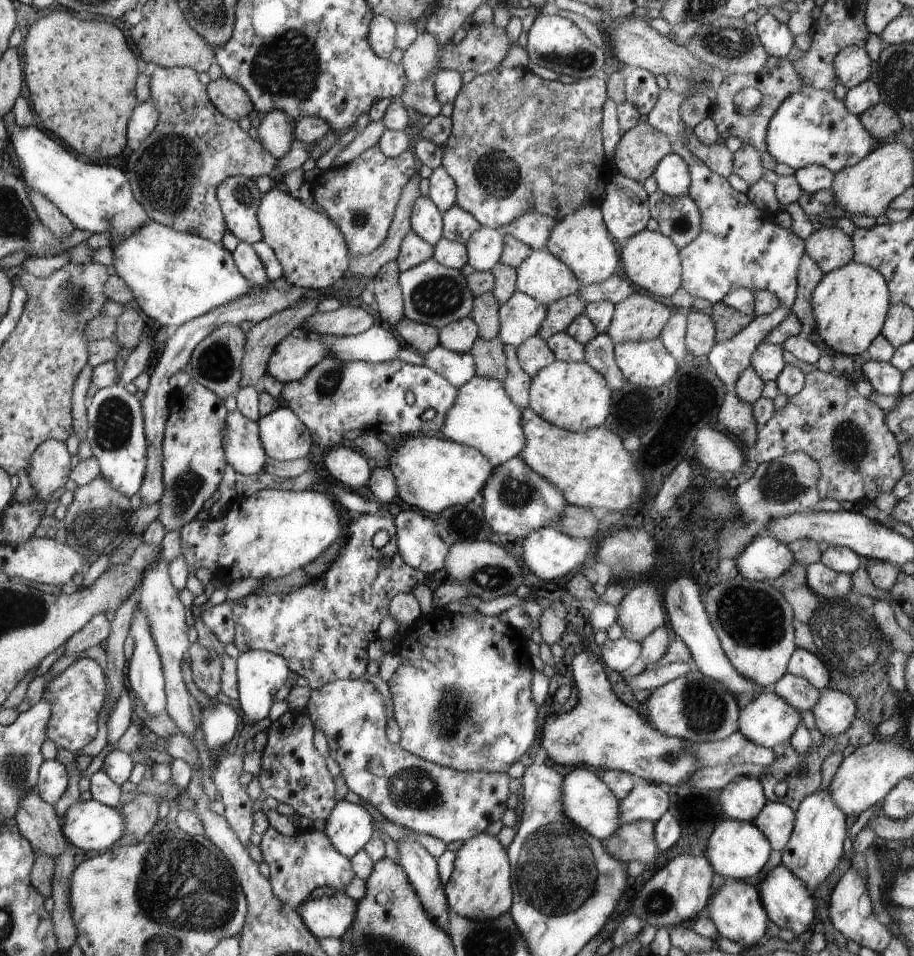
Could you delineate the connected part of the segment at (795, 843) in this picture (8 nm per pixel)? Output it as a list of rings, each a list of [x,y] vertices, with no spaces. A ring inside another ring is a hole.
[[[825,789],[816,790],[810,796],[806,796],[795,811],[792,836],[782,851],[781,864],[787,866],[808,886],[808,892],[814,898],[820,884],[823,884],[840,864],[844,838],[846,838],[846,818],[842,808],[834,800],[834,796],[830,796],[830,792],[826,792]]]

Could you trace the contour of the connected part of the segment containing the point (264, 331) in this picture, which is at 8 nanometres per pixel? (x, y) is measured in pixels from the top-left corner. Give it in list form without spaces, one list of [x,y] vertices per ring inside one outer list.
[[[324,299],[303,300],[294,307],[280,311],[273,314],[271,317],[264,319],[262,322],[254,324],[246,333],[246,347],[244,347],[244,358],[242,362],[243,376],[239,382],[239,388],[244,387],[255,388],[259,394],[259,413],[263,417],[264,415],[273,413],[276,409],[280,408],[278,405],[278,399],[270,396],[268,391],[264,391],[264,374],[267,374],[267,362],[268,357],[272,356],[273,347],[278,344],[282,338],[291,334],[293,328],[299,327],[304,323],[312,314],[317,311],[317,306],[320,301]]]

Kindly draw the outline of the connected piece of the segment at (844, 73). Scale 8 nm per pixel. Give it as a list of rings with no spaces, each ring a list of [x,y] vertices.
[[[858,46],[844,48],[834,58],[834,72],[836,72],[838,83],[848,89],[864,83],[866,78],[870,78],[870,64],[872,62],[866,50]]]

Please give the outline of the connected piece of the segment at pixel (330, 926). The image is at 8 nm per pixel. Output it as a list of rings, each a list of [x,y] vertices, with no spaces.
[[[343,893],[322,898],[308,897],[298,906],[299,916],[316,937],[342,940],[356,920],[356,904]]]

